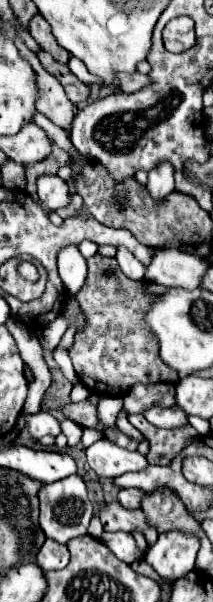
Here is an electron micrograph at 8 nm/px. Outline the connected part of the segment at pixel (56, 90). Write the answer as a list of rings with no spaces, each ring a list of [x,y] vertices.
[[[16,42],[20,54],[24,54],[24,58],[28,58],[28,62],[32,62],[32,68],[38,74],[38,86],[40,86],[40,100],[36,102],[36,108],[40,114],[44,114],[50,122],[54,122],[58,128],[70,132],[72,130],[72,120],[74,120],[74,104],[66,98],[64,88],[60,86],[60,82],[50,76],[36,54],[28,54],[28,50],[24,50],[24,46],[20,46],[20,42]]]

